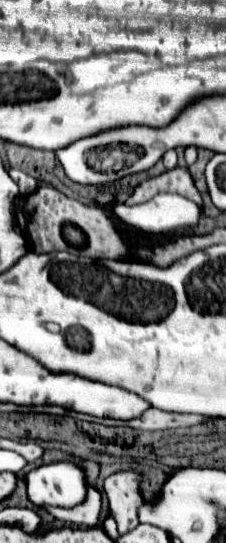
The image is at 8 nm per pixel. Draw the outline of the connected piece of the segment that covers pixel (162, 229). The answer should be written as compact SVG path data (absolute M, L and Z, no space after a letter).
M159 193L141 205L119 203L113 213L127 227L147 235L167 235L183 227L195 227L201 217L201 209L177 193Z

